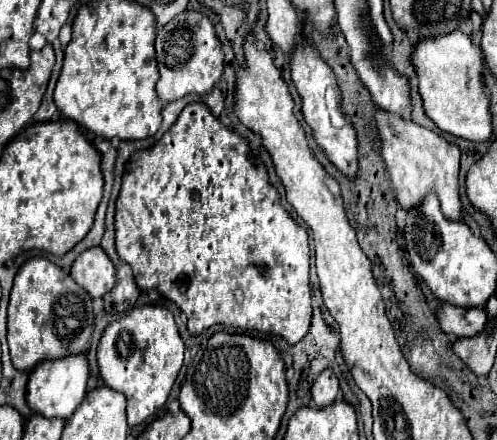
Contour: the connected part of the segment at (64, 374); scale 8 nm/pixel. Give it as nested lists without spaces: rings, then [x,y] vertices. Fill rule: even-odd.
[[[69,355],[67,359],[39,363],[39,367],[35,367],[29,375],[25,395],[27,405],[31,407],[33,413],[39,413],[43,417],[59,417],[67,421],[85,397],[87,379],[89,379],[89,363],[85,355]]]

